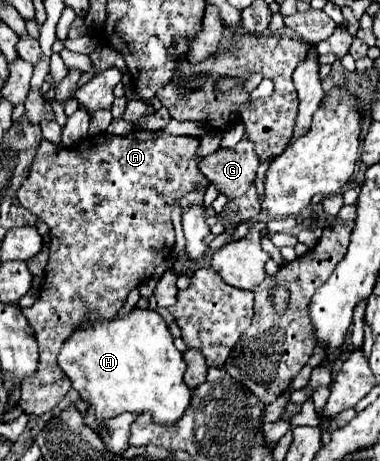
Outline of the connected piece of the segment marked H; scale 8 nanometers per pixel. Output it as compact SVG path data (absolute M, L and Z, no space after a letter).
M133 309L121 319L115 317L111 321L93 321L91 325L79 327L59 351L59 367L71 379L79 397L95 411L95 419L99 423L121 413L151 413L153 423L173 425L177 419L181 419L181 415L185 415L185 407L191 403L193 389L185 387L183 353L175 347L165 319L151 309Z

